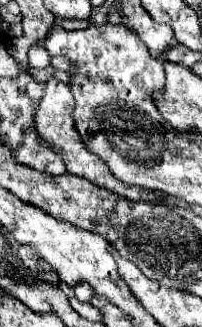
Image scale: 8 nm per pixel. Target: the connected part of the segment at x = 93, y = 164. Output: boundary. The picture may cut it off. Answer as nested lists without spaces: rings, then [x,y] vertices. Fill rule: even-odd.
[[[51,77],[51,79],[45,83],[45,91],[43,91],[43,97],[41,97],[41,101],[39,101],[39,109],[35,109],[35,131],[39,133],[39,139],[41,139],[43,143],[47,143],[49,149],[53,149],[55,153],[59,153],[59,155],[63,157],[69,173],[87,177],[89,181],[95,181],[95,185],[105,187],[105,189],[111,189],[113,193],[123,195],[123,197],[127,197],[127,199],[157,203],[157,201],[155,201],[155,195],[149,193],[147,189],[133,187],[133,185],[125,185],[125,183],[121,183],[119,179],[115,179],[115,177],[109,173],[109,169],[103,165],[103,161],[101,161],[99,157],[91,155],[91,153],[83,147],[81,137],[79,137],[79,133],[75,131],[73,117],[71,117],[73,105],[75,105],[75,101],[73,101],[73,95],[71,95],[69,87],[67,87],[65,83],[61,83],[59,79]]]

